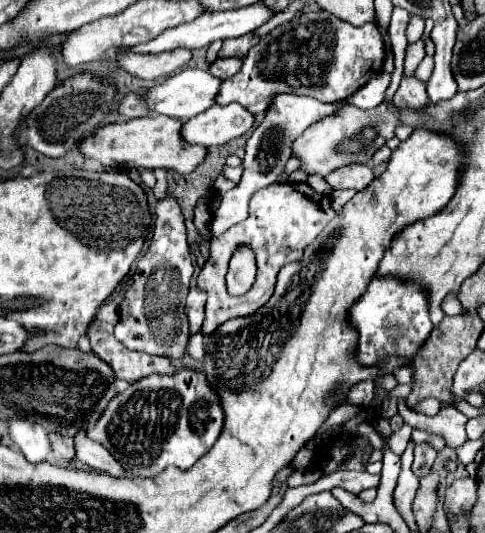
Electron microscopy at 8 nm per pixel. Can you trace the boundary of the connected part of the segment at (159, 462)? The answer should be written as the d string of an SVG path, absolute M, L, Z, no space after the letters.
M178 371L174 377L160 377L150 375L136 383L132 383L126 391L118 393L102 413L102 417L94 423L94 427L88 429L88 437L92 441L98 441L102 447L106 447L112 457L132 475L132 477L156 477L164 467L174 465L178 469L187 470L194 465L204 453L210 451L214 441L218 439L222 431L224 415L220 411L220 401L212 393L212 389L206 383L204 373L194 371Z

